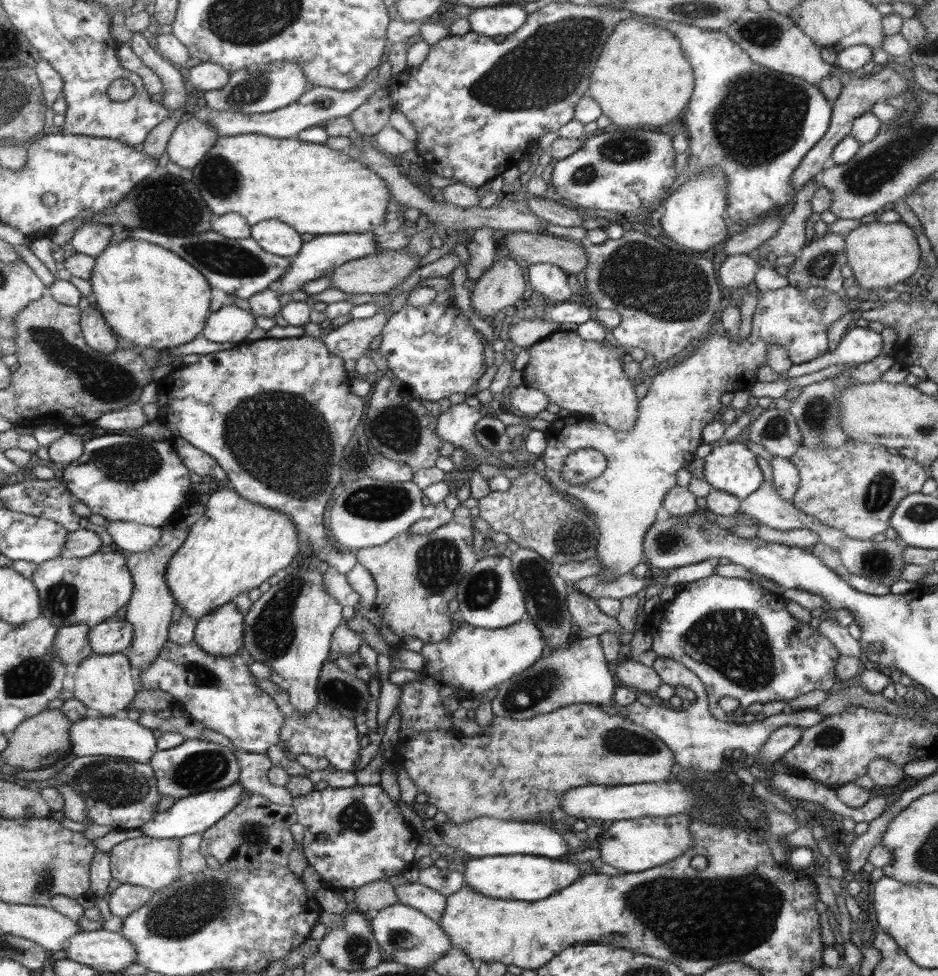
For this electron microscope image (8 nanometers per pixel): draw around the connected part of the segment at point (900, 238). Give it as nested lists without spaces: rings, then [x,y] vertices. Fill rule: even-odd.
[[[904,222],[861,223],[845,237],[845,255],[845,264],[852,268],[852,276],[856,278],[859,288],[869,290],[873,297],[893,289],[904,278],[911,277],[918,270],[920,262],[916,235],[912,227]]]

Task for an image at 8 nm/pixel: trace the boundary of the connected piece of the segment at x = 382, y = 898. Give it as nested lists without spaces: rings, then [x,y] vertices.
[[[377,880],[355,890],[356,908],[361,911],[380,910],[399,902],[395,885],[386,880]]]

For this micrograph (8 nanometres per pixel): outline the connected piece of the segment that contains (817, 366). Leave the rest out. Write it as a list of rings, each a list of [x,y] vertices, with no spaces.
[[[855,322],[843,335],[838,348],[834,352],[825,353],[810,362],[793,364],[782,377],[796,378],[813,374],[831,366],[858,365],[876,359],[882,352],[881,334],[869,329],[862,322]]]

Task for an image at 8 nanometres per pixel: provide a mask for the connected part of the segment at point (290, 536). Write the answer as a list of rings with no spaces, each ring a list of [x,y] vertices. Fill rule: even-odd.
[[[231,486],[218,487],[206,504],[206,514],[192,526],[192,536],[187,536],[188,544],[184,544],[180,552],[175,552],[176,556],[172,555],[166,572],[167,584],[176,602],[183,608],[184,614],[196,619],[232,602],[232,598],[242,592],[258,589],[264,580],[290,566],[294,554],[298,554],[298,527],[287,513],[246,500]]]

